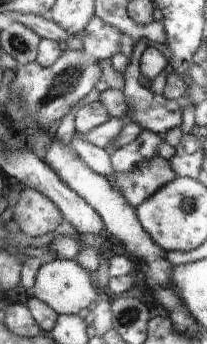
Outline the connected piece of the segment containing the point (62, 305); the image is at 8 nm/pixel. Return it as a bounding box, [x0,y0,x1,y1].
[33,258,96,316]

